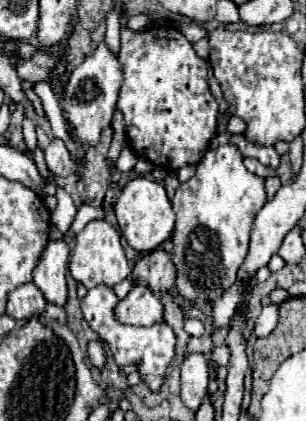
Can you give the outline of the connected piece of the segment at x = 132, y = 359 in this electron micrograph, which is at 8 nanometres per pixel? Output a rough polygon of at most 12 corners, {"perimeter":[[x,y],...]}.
{"perimeter":[[98,285],[80,301],[118,365],[138,365],[152,393],[174,359],[170,325],[124,325],[116,293]]}

